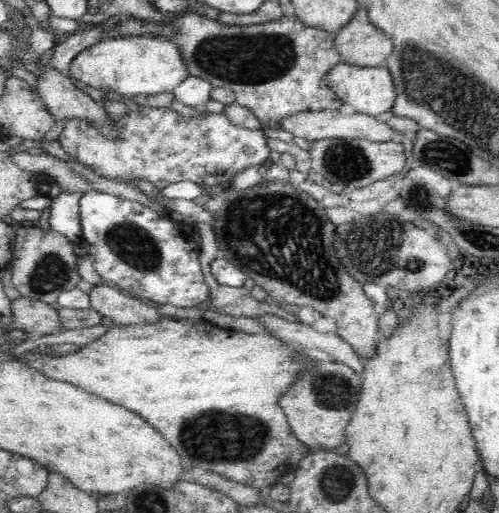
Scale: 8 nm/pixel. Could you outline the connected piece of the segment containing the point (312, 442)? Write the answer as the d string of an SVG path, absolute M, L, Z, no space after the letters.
M308 356L300 363L296 381L279 399L292 434L312 450L333 450L346 443L346 427L356 410L362 390L362 376L337 360L326 361Z

